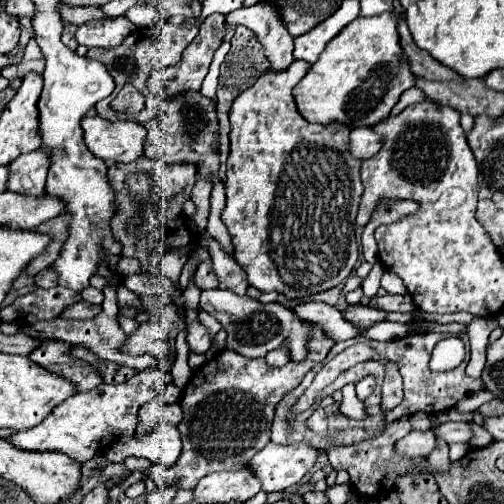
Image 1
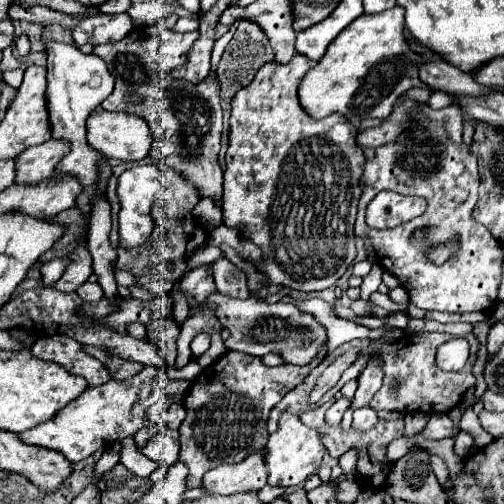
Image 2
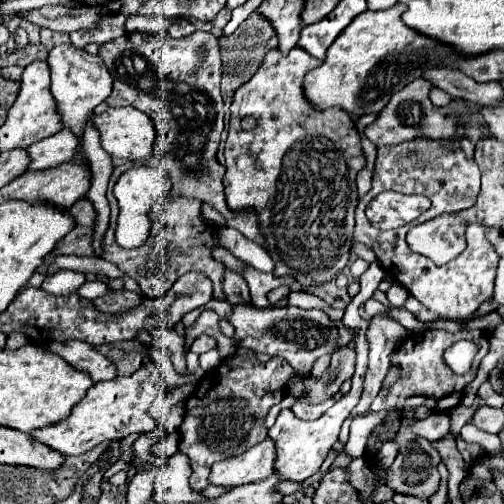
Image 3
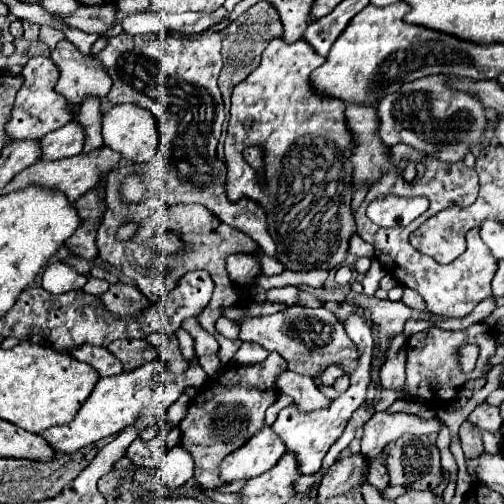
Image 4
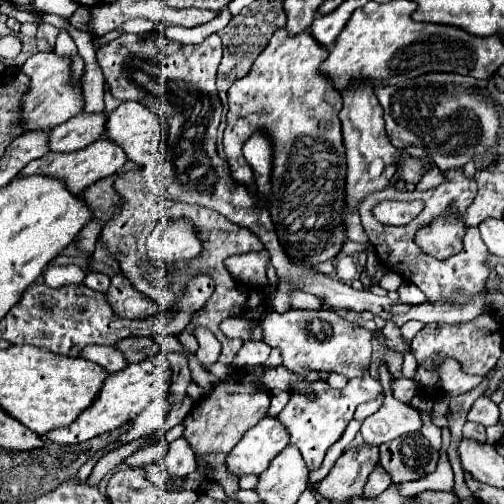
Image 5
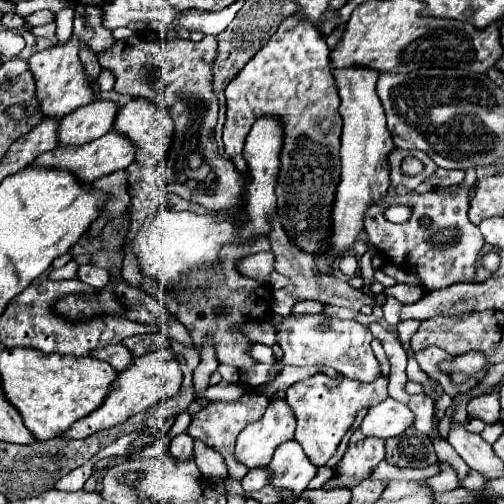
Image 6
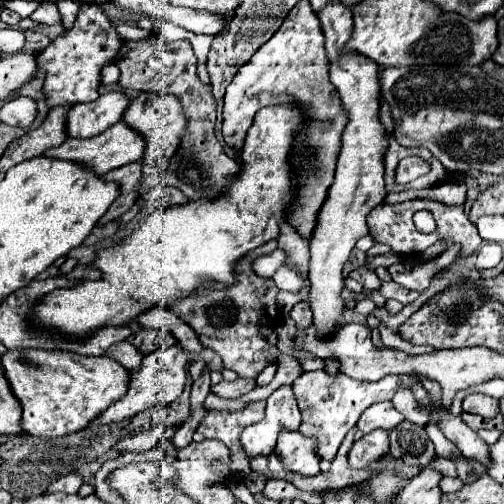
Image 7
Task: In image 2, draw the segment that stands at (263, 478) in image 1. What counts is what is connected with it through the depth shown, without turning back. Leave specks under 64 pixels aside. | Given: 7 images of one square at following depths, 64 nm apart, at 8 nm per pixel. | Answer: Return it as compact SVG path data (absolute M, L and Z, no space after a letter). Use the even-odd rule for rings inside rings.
M284 412L280 416L280 430L276 434L270 434L266 452L264 452L264 462L268 468L268 484L270 486L298 486L306 482L308 476L318 472L322 456L324 456L324 446L322 446L320 434L300 424L298 416L290 416Z

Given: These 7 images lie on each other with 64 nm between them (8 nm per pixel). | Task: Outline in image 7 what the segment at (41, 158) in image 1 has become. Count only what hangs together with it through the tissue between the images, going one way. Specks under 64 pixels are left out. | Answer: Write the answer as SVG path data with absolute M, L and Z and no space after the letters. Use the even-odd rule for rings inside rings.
M106 92L92 104L76 104L66 114L66 134L70 138L92 138L120 122L120 112L128 106L122 92Z

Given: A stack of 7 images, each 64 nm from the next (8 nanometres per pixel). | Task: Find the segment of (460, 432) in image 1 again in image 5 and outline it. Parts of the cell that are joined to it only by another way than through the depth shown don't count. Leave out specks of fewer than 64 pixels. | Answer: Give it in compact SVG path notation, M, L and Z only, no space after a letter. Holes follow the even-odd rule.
M386 363L379 367L380 382L384 387L384 404L382 408L368 416L362 424L362 438L364 444L368 446L380 446L384 442L396 440L398 436L410 434L410 432L418 432L422 428L422 418L418 414L418 410L414 410L412 406L398 402L391 391L392 376L388 370Z

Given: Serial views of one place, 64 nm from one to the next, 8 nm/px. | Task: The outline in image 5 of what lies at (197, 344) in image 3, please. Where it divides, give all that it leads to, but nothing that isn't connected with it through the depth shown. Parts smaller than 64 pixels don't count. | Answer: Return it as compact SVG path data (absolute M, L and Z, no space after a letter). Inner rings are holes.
M197 327L194 335L198 344L200 344L196 351L196 358L202 364L214 364L218 360L218 354L220 354L220 342L216 340L216 337L210 330L206 330L203 327Z

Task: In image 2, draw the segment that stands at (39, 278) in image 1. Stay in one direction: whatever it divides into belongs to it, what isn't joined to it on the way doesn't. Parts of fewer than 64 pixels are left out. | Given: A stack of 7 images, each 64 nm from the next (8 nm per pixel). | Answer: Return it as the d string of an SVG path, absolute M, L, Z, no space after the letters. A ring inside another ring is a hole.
M60 258L60 260L52 260L52 262L48 262L48 264L42 266L40 272L42 272L42 284L44 286L52 286L54 282L60 280L60 276L62 276L62 272L66 268L64 262L68 262L68 260L66 258Z

